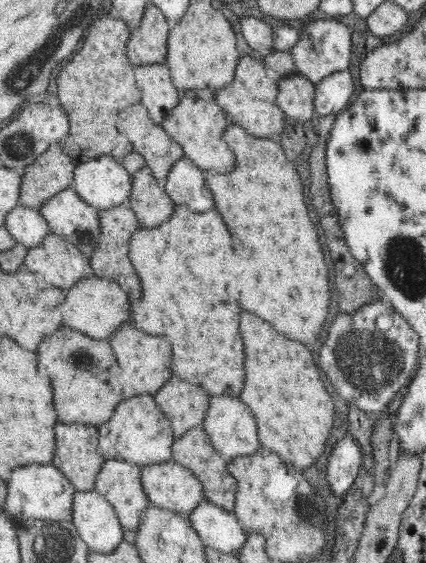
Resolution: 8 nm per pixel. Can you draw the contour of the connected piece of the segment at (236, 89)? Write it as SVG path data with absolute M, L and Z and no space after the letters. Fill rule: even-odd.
M241 55L236 64L236 72L230 84L214 90L214 100L237 124L252 136L270 139L272 134L280 134L284 128L284 111L276 105L277 85L268 74L266 66L260 61Z

